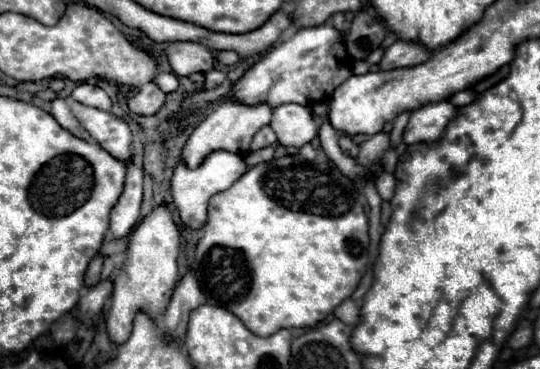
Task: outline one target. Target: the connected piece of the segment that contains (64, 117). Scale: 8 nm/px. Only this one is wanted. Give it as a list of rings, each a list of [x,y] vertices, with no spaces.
[[[53,98],[51,100],[51,110],[49,110],[51,114],[53,114],[53,118],[65,128],[65,130],[69,130],[73,136],[77,136],[77,138],[83,138],[83,140],[93,140],[91,136],[89,136],[89,132],[79,124],[79,120],[71,114],[71,110],[69,110],[69,104],[67,104],[67,100],[65,98]]]

